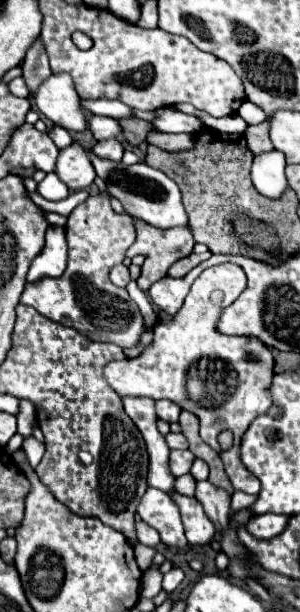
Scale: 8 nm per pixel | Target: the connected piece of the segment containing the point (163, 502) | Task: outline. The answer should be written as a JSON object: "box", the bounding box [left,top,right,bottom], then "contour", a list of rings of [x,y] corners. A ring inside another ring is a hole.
{"box":[137,488,187,548],"contour":[[[147,488],[137,508],[137,514],[141,516],[143,522],[147,522],[161,534],[163,544],[177,548],[187,546],[179,508],[177,504],[173,504],[173,498],[167,496],[167,492],[161,492],[157,488]]]}

